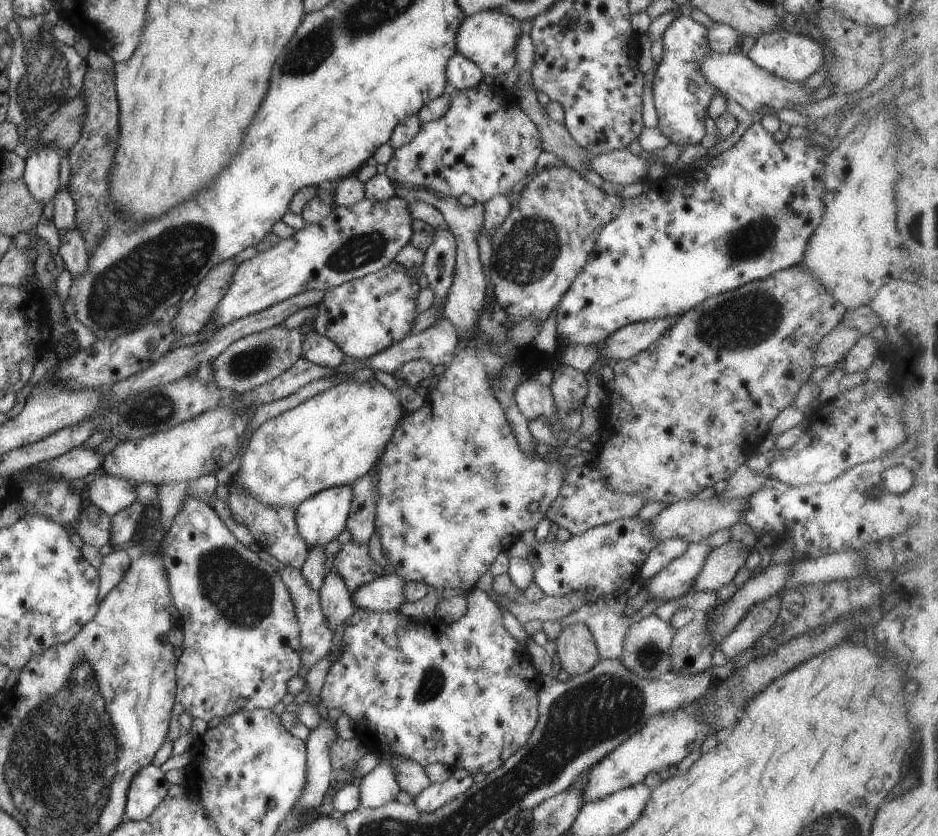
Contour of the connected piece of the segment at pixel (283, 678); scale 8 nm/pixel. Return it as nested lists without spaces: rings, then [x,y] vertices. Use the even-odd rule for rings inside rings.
[[[185,497],[182,500],[182,505],[173,517],[169,531],[164,534],[158,547],[162,553],[162,562],[164,563],[166,577],[168,578],[168,589],[172,598],[170,602],[174,610],[175,620],[183,634],[180,645],[182,652],[176,659],[174,668],[176,676],[174,702],[181,704],[183,712],[189,714],[192,719],[201,718],[205,722],[211,720],[211,718],[215,718],[215,716],[223,718],[240,710],[270,709],[287,692],[287,681],[292,676],[297,675],[301,669],[300,630],[289,591],[280,579],[279,573],[274,571],[269,564],[261,561],[256,553],[237,542],[233,534],[209,506],[208,502],[202,501],[200,498]]]

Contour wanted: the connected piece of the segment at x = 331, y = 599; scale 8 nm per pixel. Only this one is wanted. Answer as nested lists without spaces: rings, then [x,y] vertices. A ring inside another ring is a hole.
[[[333,568],[324,576],[318,590],[320,607],[328,625],[334,630],[349,618],[357,608],[350,598],[350,592],[337,571]]]

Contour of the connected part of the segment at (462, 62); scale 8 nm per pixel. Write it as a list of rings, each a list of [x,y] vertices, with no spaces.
[[[456,52],[446,64],[448,89],[466,89],[481,84],[482,70],[468,58]]]

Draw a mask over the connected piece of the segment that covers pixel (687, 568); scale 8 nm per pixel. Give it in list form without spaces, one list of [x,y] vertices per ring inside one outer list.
[[[704,541],[688,543],[686,551],[680,557],[671,560],[643,585],[643,589],[651,596],[649,600],[674,599],[689,592],[710,550]]]

